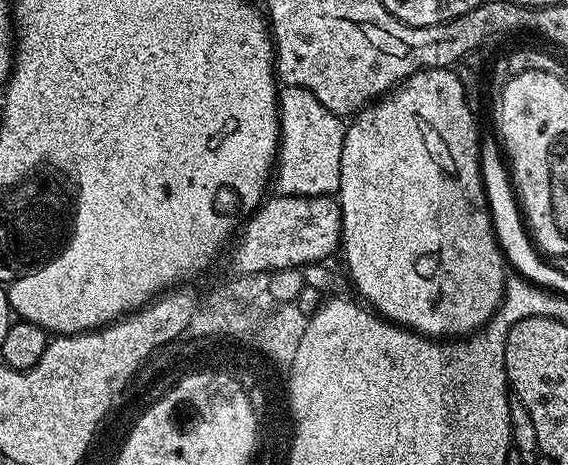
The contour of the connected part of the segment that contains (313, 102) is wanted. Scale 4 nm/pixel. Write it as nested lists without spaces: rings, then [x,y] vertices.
[[[284,86],[279,92],[279,153],[273,183],[281,195],[334,196],[341,185],[341,149],[345,123],[313,93]]]

